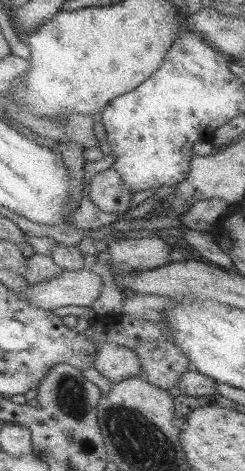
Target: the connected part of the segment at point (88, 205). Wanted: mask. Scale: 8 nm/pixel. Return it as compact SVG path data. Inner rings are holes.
M87 185L82 192L80 206L73 213L73 224L77 228L86 230L99 230L106 225L120 219L116 213L101 211L90 199L90 185Z

